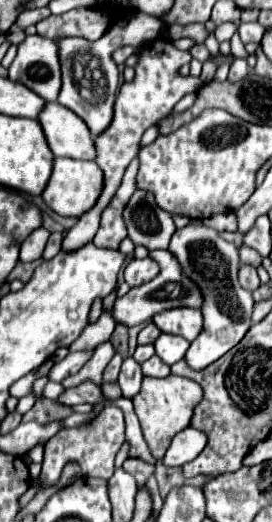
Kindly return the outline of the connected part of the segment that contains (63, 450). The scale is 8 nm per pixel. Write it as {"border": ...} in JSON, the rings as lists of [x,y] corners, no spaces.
{"border":[[[118,406],[104,408],[104,412],[100,412],[98,418],[90,424],[84,424],[80,428],[60,430],[44,446],[44,462],[42,462],[42,474],[40,474],[44,486],[52,486],[60,478],[62,468],[68,462],[80,464],[84,476],[108,480],[114,474],[114,458],[122,448],[122,444],[124,444],[124,414]]]}

